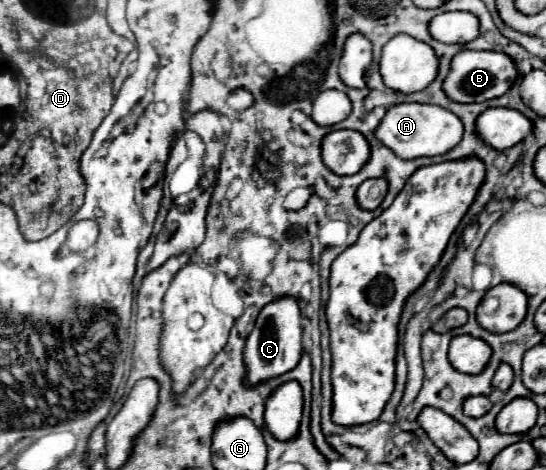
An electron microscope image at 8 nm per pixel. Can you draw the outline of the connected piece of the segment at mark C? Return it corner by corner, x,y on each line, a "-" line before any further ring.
279,297
271,303
267,303
257,321
253,331
247,337
245,343
245,351
243,351
243,359
247,365
247,381
251,381
251,385
283,375
287,371
291,371
303,353
303,345
301,345
301,337
303,337
303,325
301,325
301,309
295,297

